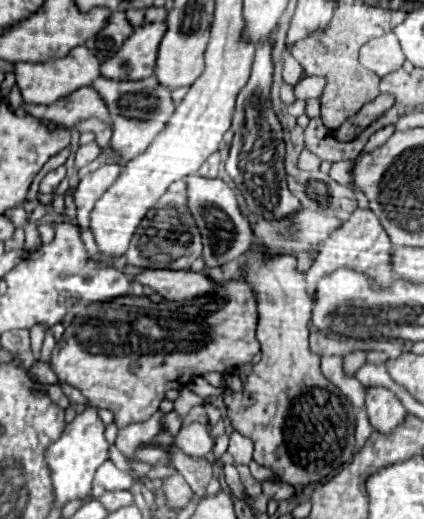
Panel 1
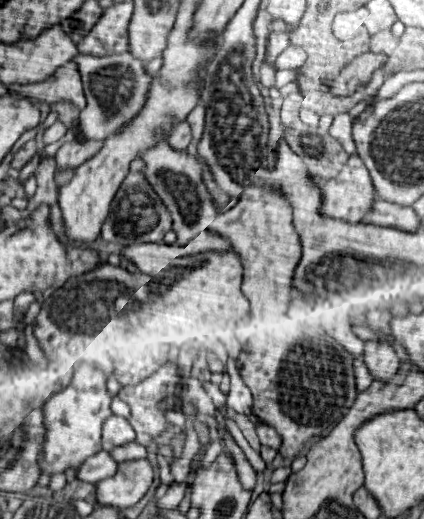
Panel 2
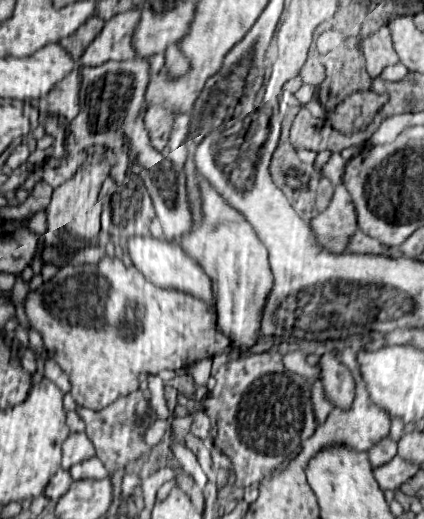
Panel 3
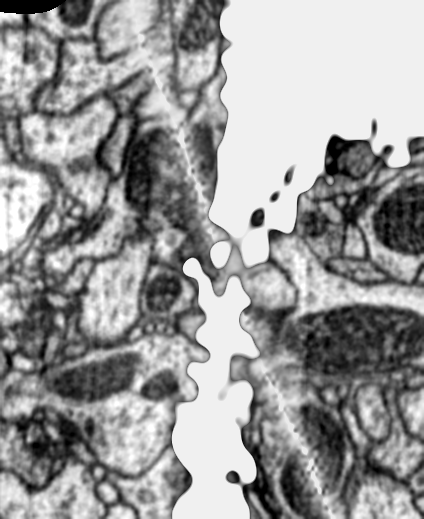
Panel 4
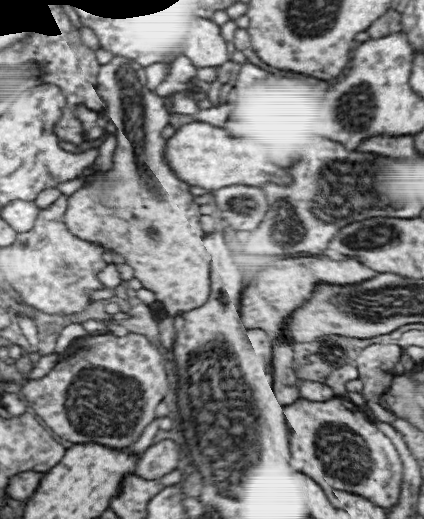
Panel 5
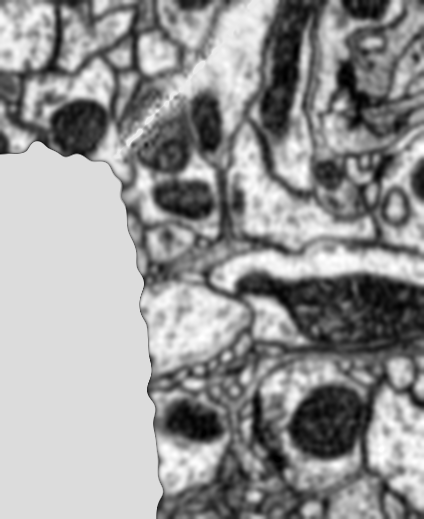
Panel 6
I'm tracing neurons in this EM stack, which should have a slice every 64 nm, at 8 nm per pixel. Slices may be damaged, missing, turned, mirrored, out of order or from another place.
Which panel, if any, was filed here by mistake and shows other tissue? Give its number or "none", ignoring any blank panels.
none

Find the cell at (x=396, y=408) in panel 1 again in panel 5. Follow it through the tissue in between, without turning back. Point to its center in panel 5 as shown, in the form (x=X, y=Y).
(x=155, y=461)

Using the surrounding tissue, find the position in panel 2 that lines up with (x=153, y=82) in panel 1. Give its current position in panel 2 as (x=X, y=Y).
(x=119, y=61)

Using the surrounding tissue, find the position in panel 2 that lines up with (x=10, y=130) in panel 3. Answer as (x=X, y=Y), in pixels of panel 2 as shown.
(x=18, y=125)

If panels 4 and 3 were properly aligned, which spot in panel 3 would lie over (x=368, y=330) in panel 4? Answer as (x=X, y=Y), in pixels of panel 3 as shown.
(x=339, y=299)

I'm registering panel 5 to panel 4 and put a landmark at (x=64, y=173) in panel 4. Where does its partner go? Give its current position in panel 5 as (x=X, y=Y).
(x=350, y=91)

